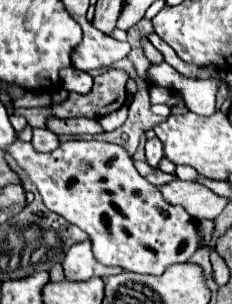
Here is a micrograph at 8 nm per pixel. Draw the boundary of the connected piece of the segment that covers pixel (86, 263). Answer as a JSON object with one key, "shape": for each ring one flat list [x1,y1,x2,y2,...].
{"shape":[[82,241,82,243,74,243,64,261,62,261,62,267,64,267,64,277,68,281,86,281,90,277,110,277,110,275,118,275,122,269,120,267,108,267,108,265,102,265,94,259,92,255,92,247,88,241]]}

